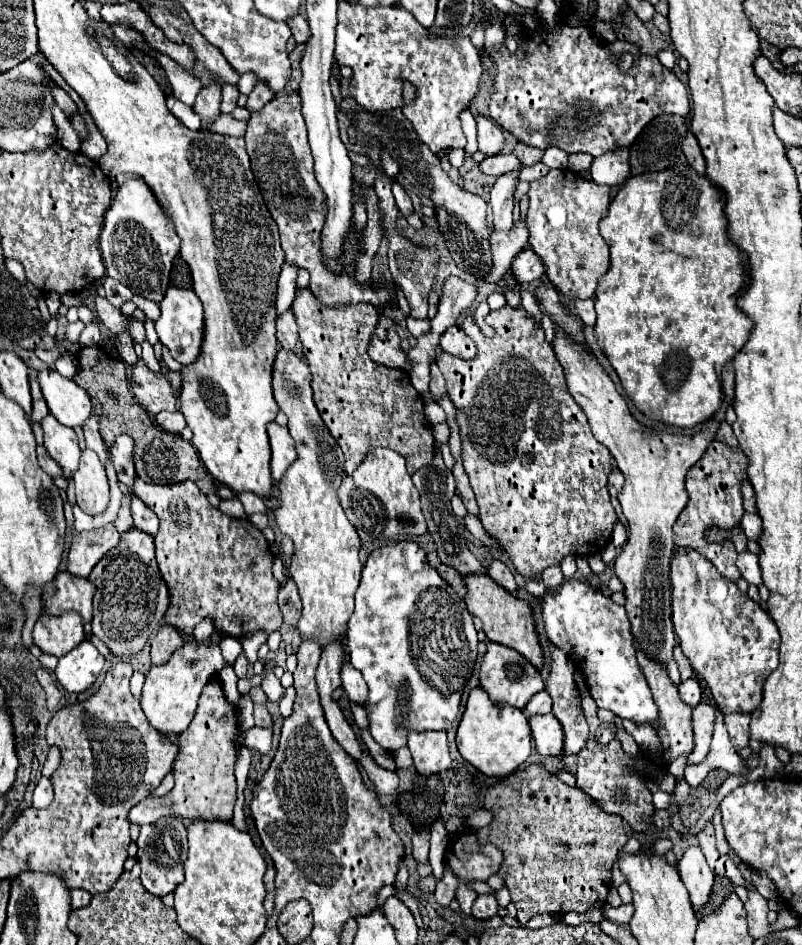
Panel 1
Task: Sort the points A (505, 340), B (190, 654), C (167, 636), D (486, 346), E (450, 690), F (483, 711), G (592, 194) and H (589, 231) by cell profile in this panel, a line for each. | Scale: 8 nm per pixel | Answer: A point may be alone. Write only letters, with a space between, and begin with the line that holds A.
A D
B
C
E
F
G H

